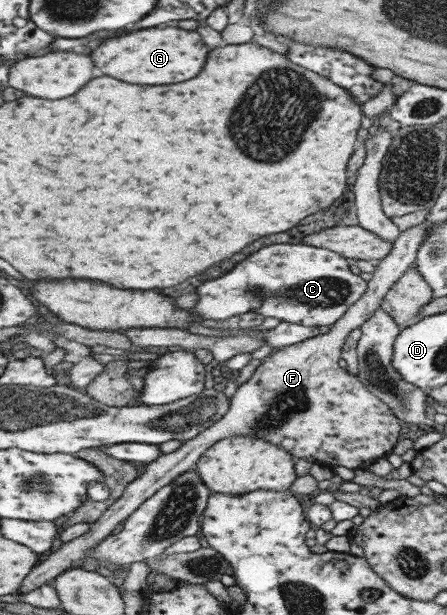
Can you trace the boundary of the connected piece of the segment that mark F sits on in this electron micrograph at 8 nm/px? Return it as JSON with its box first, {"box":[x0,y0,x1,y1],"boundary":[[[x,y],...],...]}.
{"box":[17,221,428,594],"boundary":[[[423,221],[411,229],[401,231],[392,242],[390,251],[377,261],[368,289],[364,290],[360,300],[339,321],[331,325],[325,334],[319,333],[299,344],[275,350],[263,358],[253,375],[237,388],[225,417],[221,417],[214,426],[196,438],[183,442],[176,451],[162,454],[155,462],[149,463],[144,473],[128,486],[122,498],[100,520],[92,523],[89,532],[49,552],[28,574],[17,593],[27,594],[40,586],[52,584],[61,573],[83,561],[117,528],[119,522],[126,522],[164,486],[196,467],[209,448],[223,439],[251,434],[285,448],[296,460],[304,458],[329,468],[345,466],[350,469],[367,469],[378,458],[391,453],[400,434],[398,418],[371,391],[363,388],[360,380],[351,378],[351,373],[347,374],[335,362],[339,360],[348,334],[359,329],[364,320],[379,308],[383,295],[414,264],[414,256],[428,228],[428,222]]]}

